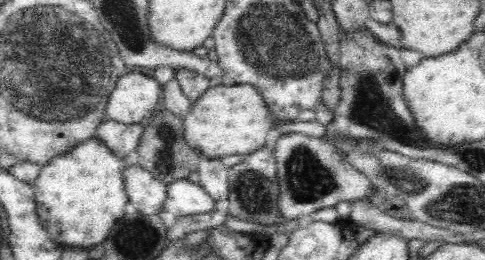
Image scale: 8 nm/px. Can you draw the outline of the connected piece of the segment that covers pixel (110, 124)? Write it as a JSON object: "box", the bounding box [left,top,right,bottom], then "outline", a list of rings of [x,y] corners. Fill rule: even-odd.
{"box":[93,119,142,161],"outline":[[[111,119],[100,123],[93,139],[97,139],[110,153],[114,154],[120,161],[126,161],[134,151],[142,134],[141,124],[120,124]]]}

